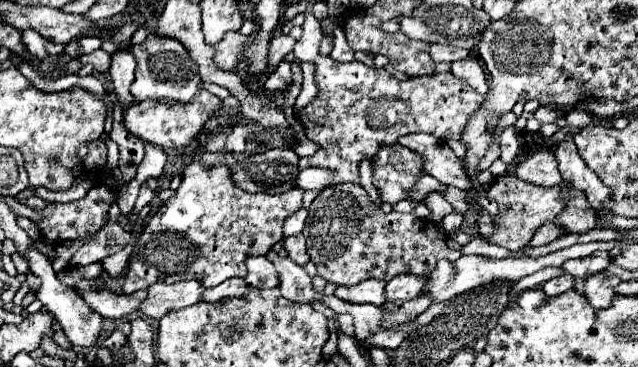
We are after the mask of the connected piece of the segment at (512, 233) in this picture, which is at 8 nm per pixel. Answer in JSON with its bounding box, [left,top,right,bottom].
[487,175,565,251]

